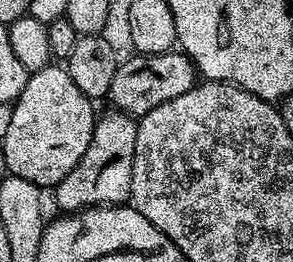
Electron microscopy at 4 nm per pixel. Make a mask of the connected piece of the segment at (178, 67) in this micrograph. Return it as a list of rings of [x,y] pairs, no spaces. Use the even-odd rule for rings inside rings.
[[[173,49],[167,53],[158,54],[133,54],[130,58],[123,58],[116,69],[112,79],[112,87],[108,94],[108,101],[111,101],[113,108],[120,113],[128,113],[137,119],[148,115],[152,107],[160,107],[160,103],[168,103],[168,99],[176,99],[184,95],[184,91],[194,89],[198,81],[198,72],[189,56],[181,50]]]

